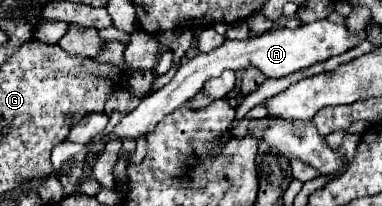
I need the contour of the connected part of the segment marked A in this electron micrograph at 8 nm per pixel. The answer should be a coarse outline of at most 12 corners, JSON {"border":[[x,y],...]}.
{"border":[[328,20],[226,40],[122,114],[102,144],[146,136],[222,70],[266,78],[350,50]]}

